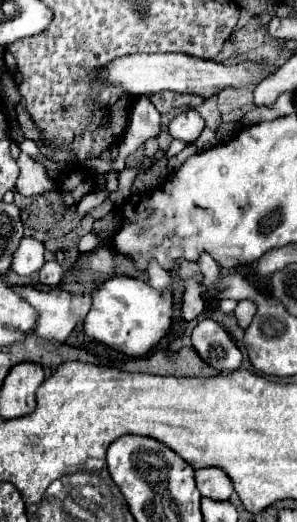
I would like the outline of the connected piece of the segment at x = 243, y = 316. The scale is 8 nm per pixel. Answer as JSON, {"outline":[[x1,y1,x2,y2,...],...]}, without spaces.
{"outline":[[240,300,234,314,236,314,236,318,238,318,238,324,240,324,242,328,246,328,246,326,250,324,254,312,256,312,256,304,254,304,252,300]]}

